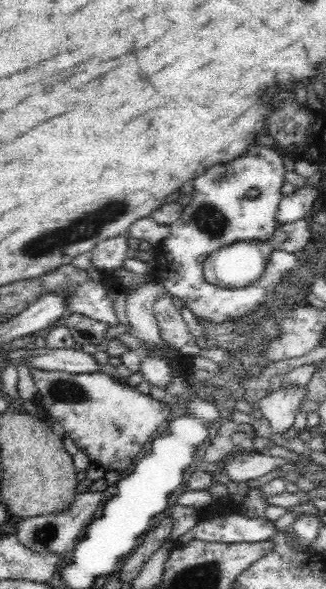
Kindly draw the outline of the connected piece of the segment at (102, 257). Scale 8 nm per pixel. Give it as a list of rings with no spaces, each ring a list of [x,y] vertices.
[[[128,231],[101,241],[91,250],[91,260],[100,272],[112,272],[122,265],[128,250],[127,239],[129,239]]]

